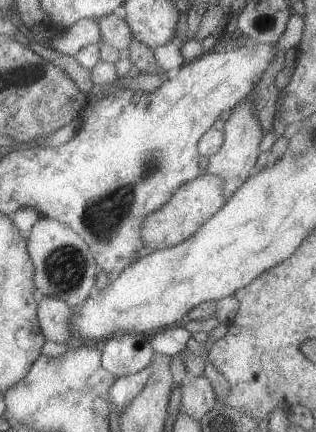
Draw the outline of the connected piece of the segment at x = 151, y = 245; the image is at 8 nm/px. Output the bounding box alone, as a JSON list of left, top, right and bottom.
[142,172,227,252]

